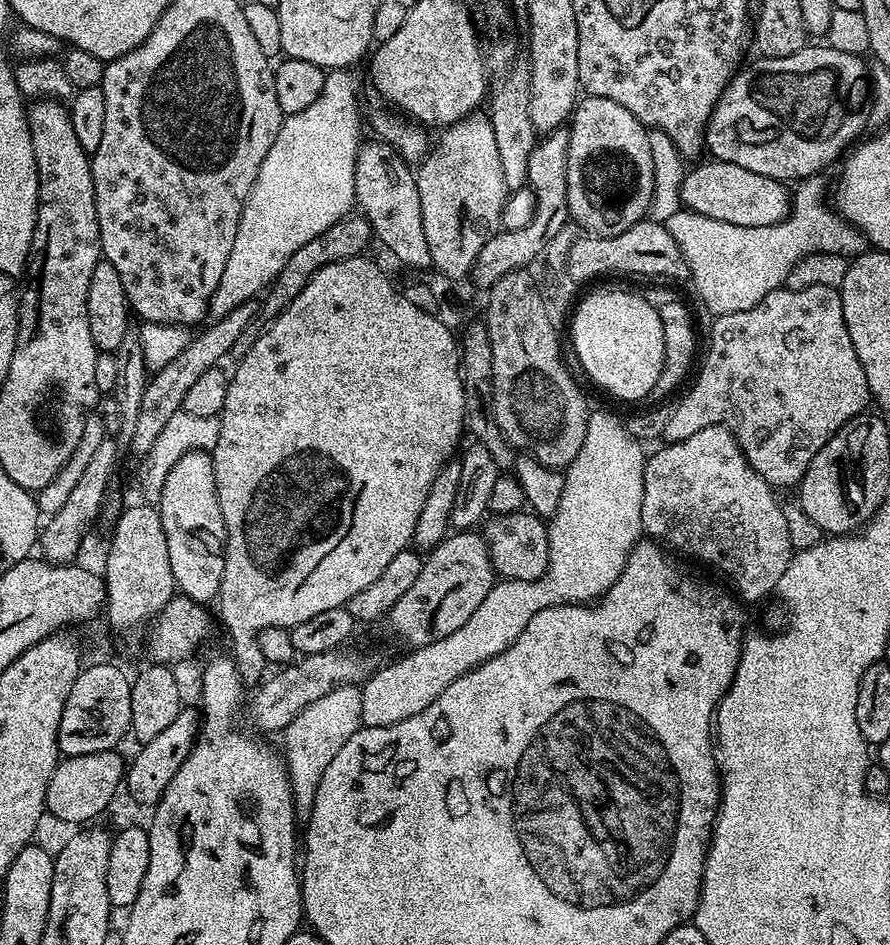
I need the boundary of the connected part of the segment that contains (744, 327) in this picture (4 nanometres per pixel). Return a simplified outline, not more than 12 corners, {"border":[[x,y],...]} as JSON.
{"border":[[839,287],[711,321],[663,439],[773,489],[869,407]]}

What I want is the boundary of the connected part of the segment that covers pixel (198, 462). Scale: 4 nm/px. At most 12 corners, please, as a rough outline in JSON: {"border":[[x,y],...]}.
{"border":[[207,451],[166,477],[158,509],[175,587],[207,605],[224,519]]}

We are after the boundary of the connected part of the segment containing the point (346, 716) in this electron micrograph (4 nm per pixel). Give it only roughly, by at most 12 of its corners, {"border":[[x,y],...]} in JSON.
{"border":[[357,685],[285,729],[296,817],[307,821],[331,760],[361,725]]}

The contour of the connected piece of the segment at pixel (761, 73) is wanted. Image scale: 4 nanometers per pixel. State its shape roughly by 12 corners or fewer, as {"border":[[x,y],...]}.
{"border":[[805,46],[728,81],[714,160],[796,182],[869,127],[863,55]]}

